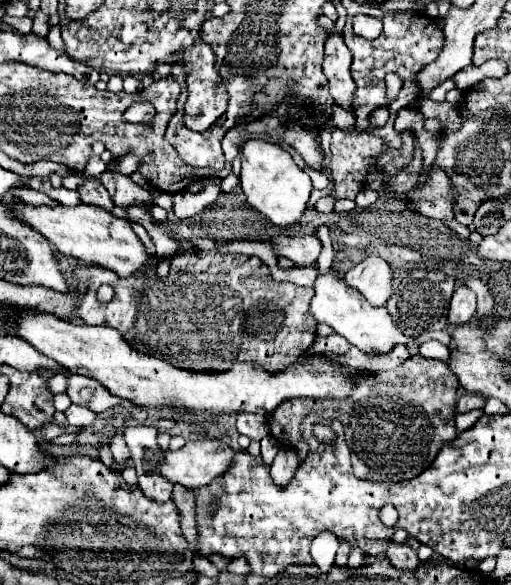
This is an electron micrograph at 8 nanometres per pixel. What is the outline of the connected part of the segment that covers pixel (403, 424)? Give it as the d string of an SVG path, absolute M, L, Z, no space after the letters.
M420 354L410 356L402 366L388 372L358 372L354 378L376 378L376 382L388 382L388 386L376 384L376 396L360 398L360 412L354 404L342 404L338 400L324 398L292 398L284 400L280 408L268 416L270 436L282 446L296 450L300 462L308 450L300 438L300 422L306 414L318 414L324 420L340 420L346 432L346 442L352 452L354 474L362 480L374 482L404 482L422 474L434 462L440 448L452 442L458 432L452 428L452 410L456 406L458 380L452 378L448 366L436 358L424 358Z

